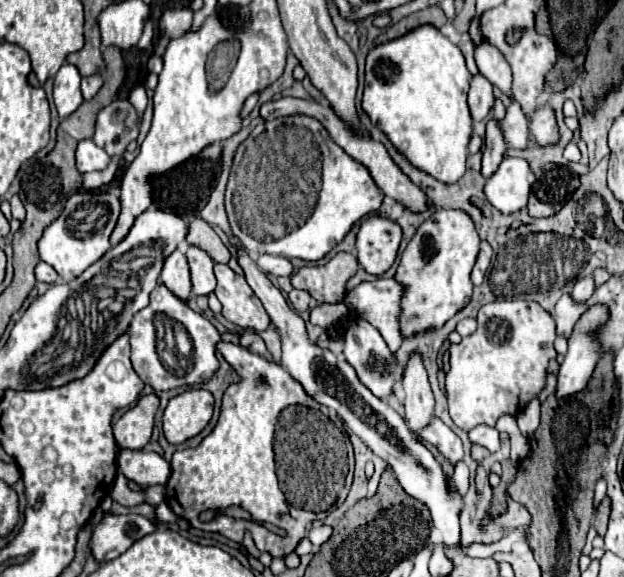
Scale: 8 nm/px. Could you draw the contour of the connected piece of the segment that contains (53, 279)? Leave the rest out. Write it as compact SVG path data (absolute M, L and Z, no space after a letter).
M40 262L40 264L36 266L36 280L38 280L38 282L46 282L46 284L56 284L56 282L60 280L60 276L56 274L56 270L54 270L50 264Z

